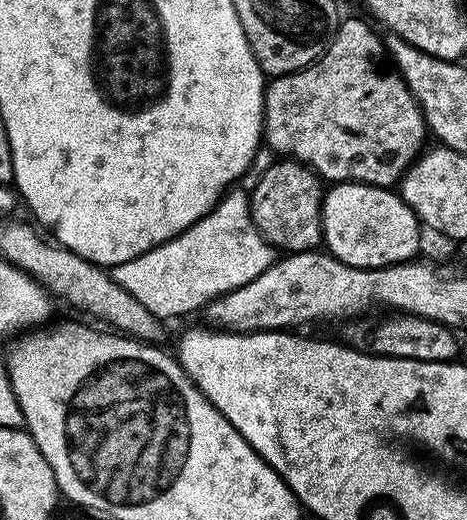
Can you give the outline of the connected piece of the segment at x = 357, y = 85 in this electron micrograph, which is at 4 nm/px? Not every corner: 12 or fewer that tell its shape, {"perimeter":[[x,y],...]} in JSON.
{"perimeter":[[344,16],[266,86],[263,136],[324,182],[395,187],[429,130]]}

